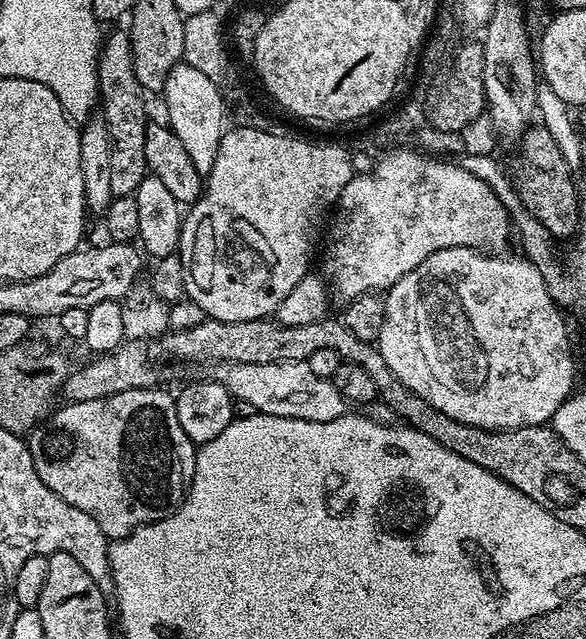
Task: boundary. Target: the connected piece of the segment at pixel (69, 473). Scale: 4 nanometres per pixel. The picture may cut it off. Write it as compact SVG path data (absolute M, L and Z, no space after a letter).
M161 386L136 388L135 390L123 390L119 394L111 394L107 398L95 398L91 402L69 402L64 405L66 408L58 407L49 419L42 420L32 432L28 433L29 453L39 478L43 478L46 486L55 494L59 494L59 498L63 498L63 502L83 510L83 514L91 514L91 518L95 518L95 522L99 522L99 530L103 530L103 534L109 537L110 541L122 540L124 536L131 535L136 528L154 524L175 514L175 510L179 510L179 506L185 501L185 493L195 474L197 448L191 442L191 438L187 438L187 434L183 434L183 426L179 426L176 399L172 395L168 396L163 388Z

